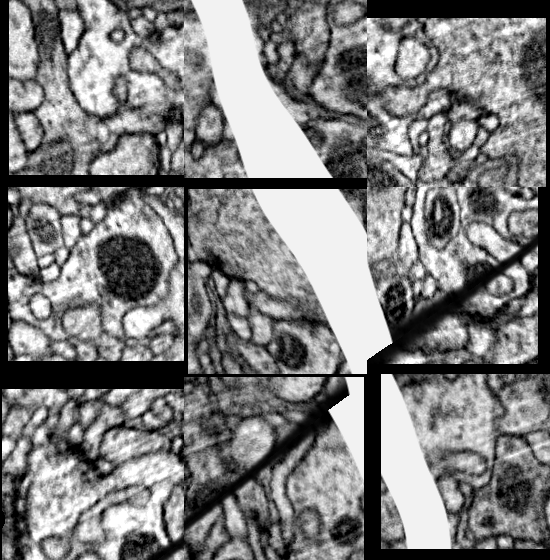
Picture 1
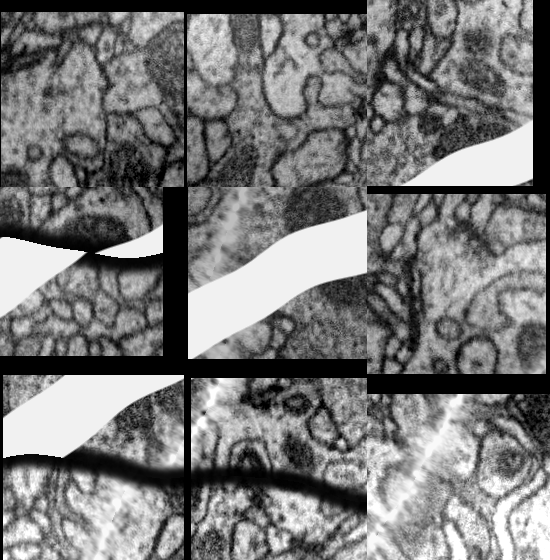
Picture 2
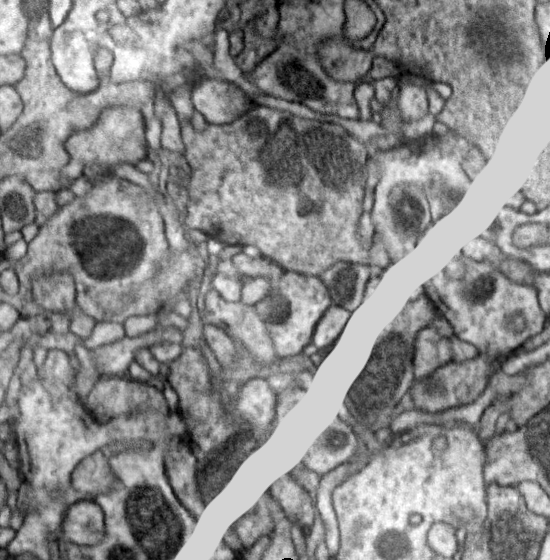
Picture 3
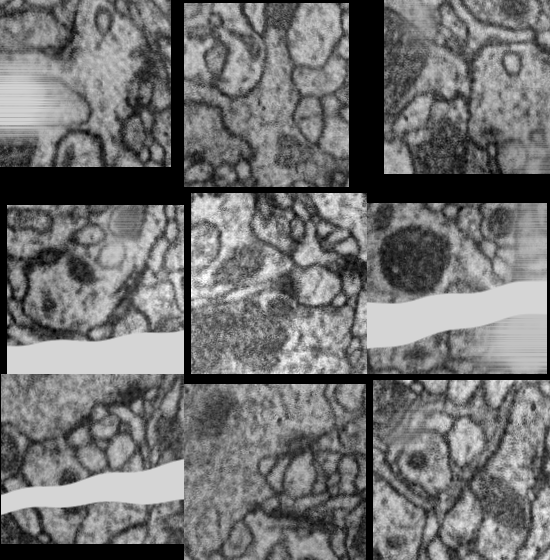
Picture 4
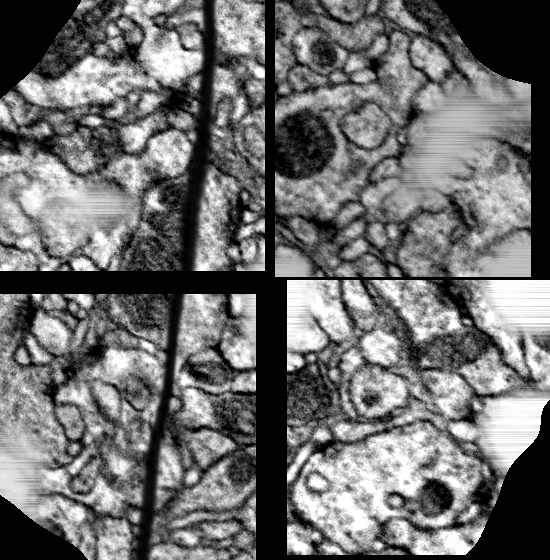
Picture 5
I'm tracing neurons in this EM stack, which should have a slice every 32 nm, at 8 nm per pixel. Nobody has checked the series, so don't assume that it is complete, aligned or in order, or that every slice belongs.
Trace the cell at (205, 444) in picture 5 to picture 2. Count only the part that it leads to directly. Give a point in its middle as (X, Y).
(248, 543)

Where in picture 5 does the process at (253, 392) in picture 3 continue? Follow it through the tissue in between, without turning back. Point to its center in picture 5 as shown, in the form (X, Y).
(378, 347)

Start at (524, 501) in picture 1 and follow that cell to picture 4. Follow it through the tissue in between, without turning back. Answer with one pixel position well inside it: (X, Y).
(449, 168)

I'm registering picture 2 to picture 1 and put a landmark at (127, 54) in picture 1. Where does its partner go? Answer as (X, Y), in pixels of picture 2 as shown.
(320, 57)

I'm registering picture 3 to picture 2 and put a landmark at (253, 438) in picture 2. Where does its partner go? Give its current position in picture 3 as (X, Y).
(410, 180)

